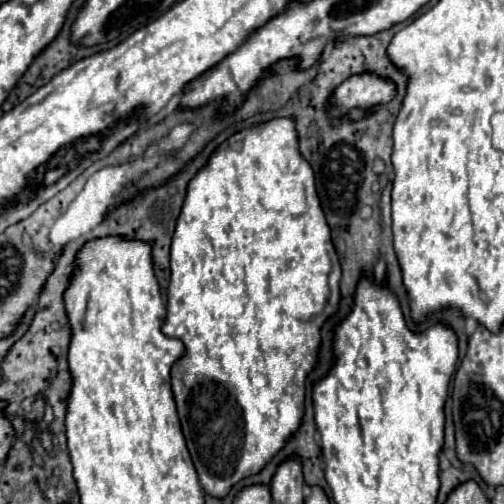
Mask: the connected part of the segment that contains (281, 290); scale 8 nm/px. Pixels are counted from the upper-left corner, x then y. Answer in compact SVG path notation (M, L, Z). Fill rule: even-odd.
M274 118L262 124L256 124L248 130L238 130L230 138L226 138L210 156L206 166L202 166L196 176L188 182L186 200L182 212L176 222L176 230L170 246L170 284L168 284L168 302L166 302L166 318L162 324L162 332L172 338L180 338L184 342L186 354L178 358L172 366L172 392L178 406L178 416L182 424L182 432L198 470L198 478L202 488L222 498L228 490L240 482L242 478L256 474L264 468L264 464L284 446L292 432L298 430L302 414L304 414L304 380L312 370L316 360L316 350L320 344L320 326L328 316L332 316L340 302L340 262L330 238L330 228L320 208L320 200L314 186L314 172L306 158L298 148L298 132L292 118Z

